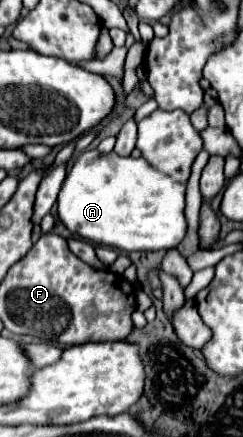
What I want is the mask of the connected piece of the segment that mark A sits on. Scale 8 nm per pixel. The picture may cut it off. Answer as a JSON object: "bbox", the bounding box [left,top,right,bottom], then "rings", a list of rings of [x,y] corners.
{"bbox":[58,149,186,251],"rings":[[[96,149],[78,155],[58,193],[58,219],[70,233],[120,251],[178,247],[186,235],[186,187],[150,167],[142,157],[118,157]]]}

